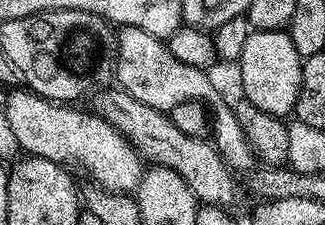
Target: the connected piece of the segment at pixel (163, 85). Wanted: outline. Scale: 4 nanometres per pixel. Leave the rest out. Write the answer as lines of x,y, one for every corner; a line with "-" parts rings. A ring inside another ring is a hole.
124,26
118,31
119,59
115,65
114,81
129,96
141,100
141,104
149,104
149,108
170,112
177,104
201,102
209,111
209,134
213,145
223,156
223,161
232,171
245,172
257,164
257,159
241,124
237,124
234,109
219,95
217,87
211,83
206,69
193,64
181,64
177,56
173,56
170,45
164,39
153,36
149,32
141,32
141,28

